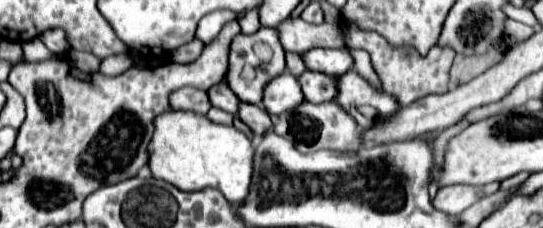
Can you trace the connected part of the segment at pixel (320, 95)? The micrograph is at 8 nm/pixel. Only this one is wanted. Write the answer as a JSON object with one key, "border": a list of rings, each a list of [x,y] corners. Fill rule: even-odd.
{"border":[[[302,72],[298,76],[304,100],[312,102],[312,104],[320,104],[320,102],[330,102],[336,98],[336,82],[334,78],[328,78],[326,74],[320,72]]]}

